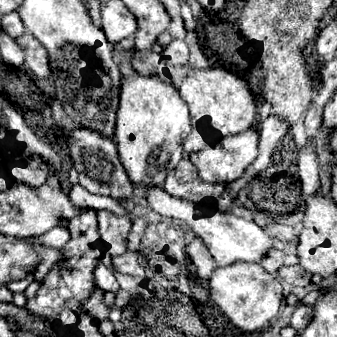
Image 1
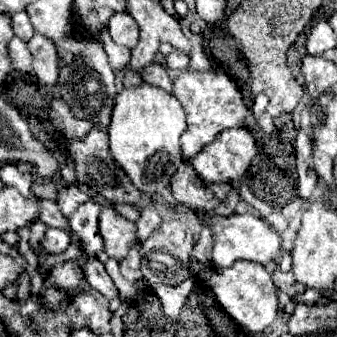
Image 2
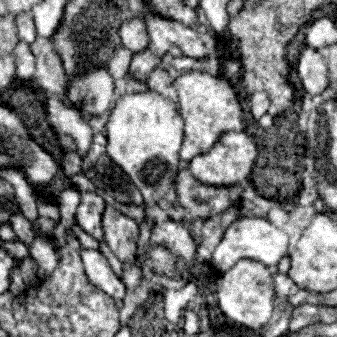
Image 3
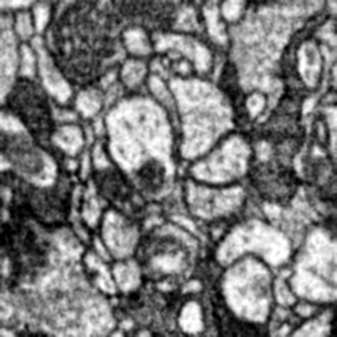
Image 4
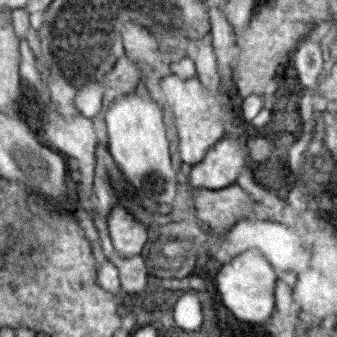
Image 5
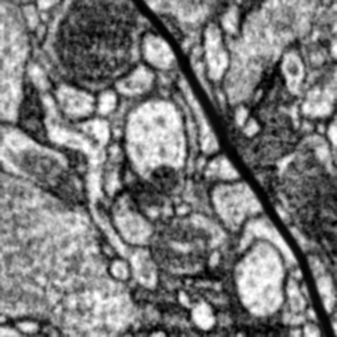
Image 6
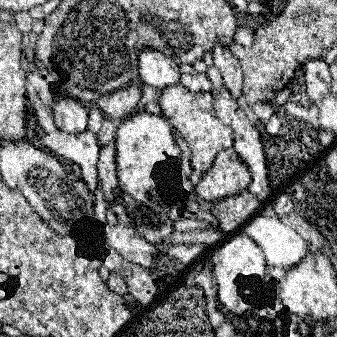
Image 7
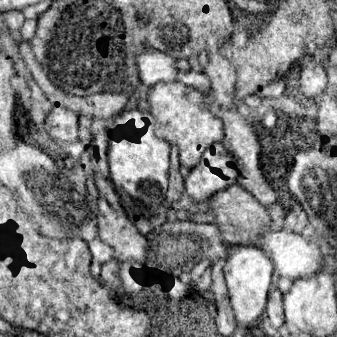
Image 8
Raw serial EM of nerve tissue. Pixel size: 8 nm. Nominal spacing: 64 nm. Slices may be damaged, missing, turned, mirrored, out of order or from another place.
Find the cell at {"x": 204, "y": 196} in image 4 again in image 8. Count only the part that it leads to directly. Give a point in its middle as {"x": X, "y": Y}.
{"x": 244, "y": 223}

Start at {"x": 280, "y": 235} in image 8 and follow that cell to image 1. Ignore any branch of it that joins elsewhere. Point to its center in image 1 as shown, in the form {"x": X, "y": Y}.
{"x": 231, "y": 239}

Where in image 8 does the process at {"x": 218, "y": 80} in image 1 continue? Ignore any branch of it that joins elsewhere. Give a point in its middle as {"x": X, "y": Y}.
{"x": 183, "y": 118}

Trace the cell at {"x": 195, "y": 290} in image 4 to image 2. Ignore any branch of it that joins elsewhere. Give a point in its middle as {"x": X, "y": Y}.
{"x": 172, "y": 298}

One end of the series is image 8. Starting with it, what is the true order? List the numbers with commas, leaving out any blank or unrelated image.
8, 7, 6, 5, 4, 3, 2, 1

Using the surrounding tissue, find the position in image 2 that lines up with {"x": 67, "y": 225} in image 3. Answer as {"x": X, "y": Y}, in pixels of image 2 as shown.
{"x": 64, "y": 227}

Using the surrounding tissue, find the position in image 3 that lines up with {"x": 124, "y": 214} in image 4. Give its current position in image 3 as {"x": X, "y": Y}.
{"x": 125, "y": 211}

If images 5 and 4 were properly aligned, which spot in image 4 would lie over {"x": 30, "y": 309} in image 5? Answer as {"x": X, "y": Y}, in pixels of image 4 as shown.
{"x": 28, "y": 305}

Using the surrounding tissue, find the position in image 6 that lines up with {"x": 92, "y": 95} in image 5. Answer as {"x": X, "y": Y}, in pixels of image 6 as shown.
{"x": 108, "y": 95}

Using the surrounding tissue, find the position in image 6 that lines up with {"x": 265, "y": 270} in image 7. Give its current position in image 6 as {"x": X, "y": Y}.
{"x": 287, "y": 274}

